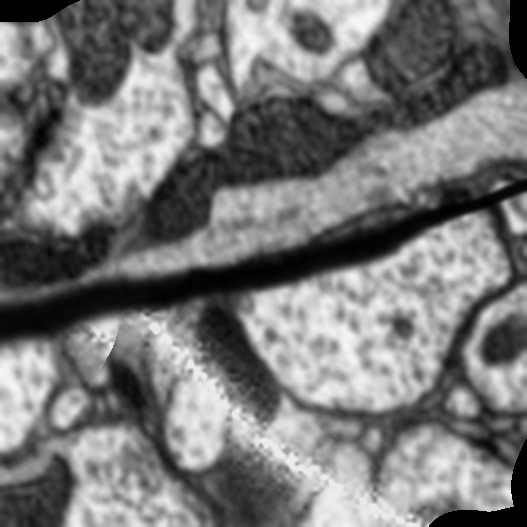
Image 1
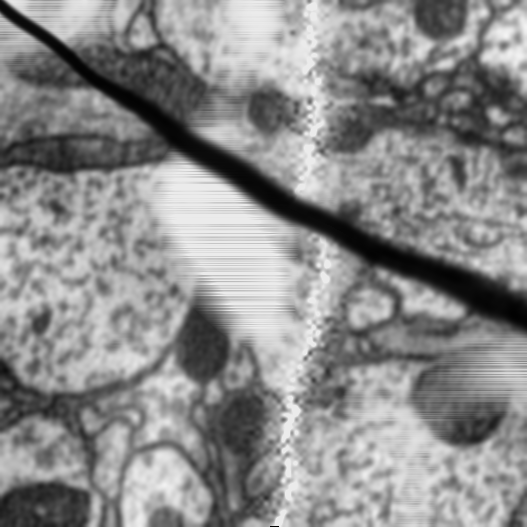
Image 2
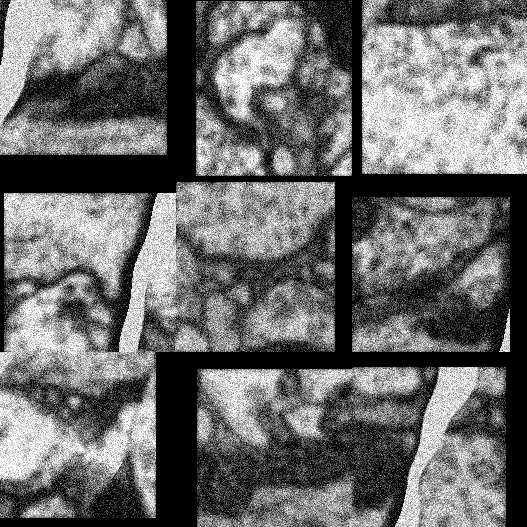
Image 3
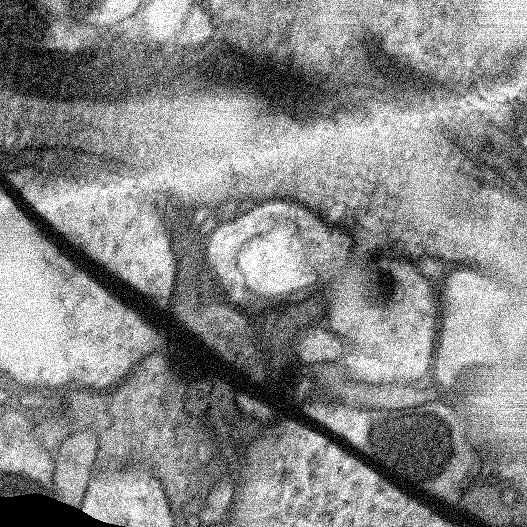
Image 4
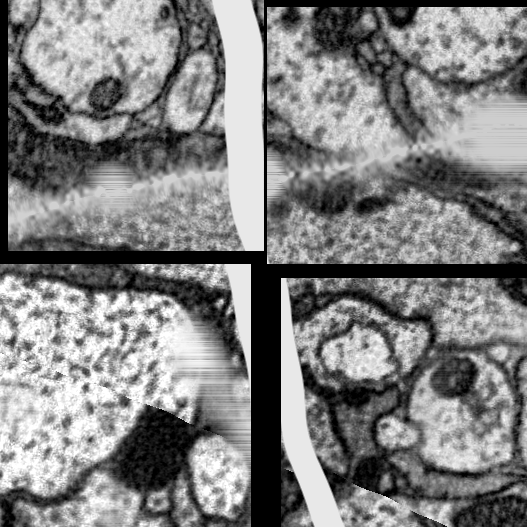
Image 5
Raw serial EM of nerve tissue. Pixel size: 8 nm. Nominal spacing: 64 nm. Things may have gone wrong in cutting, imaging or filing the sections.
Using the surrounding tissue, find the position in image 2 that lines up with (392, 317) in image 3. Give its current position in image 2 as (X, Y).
(374, 125)

